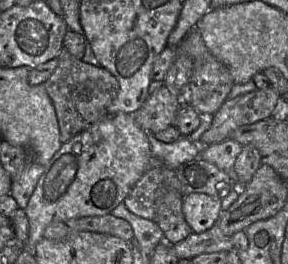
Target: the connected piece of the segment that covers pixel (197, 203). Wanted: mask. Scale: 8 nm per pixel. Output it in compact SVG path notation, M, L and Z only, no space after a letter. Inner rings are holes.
M191 193L184 196L183 214L194 233L202 233L212 228L219 220L222 199L205 193Z

